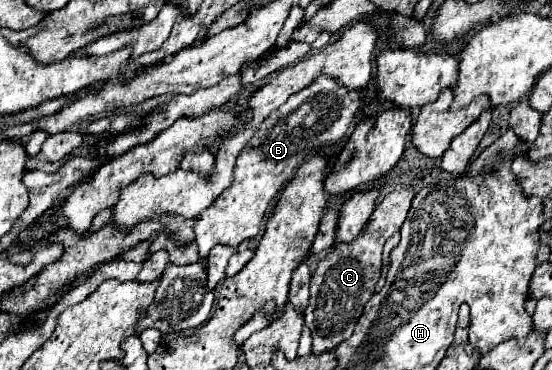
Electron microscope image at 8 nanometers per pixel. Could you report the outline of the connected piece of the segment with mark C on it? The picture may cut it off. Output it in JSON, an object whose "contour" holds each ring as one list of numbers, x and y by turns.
{"contour":[[396,185,374,209,370,221,364,225,362,233,354,241,332,247,318,261,310,283,310,303,304,311,304,321,312,331,314,353,324,353,328,349,334,349,338,343,346,341,352,335,364,305,374,295,374,285,382,269,382,247,386,239,392,237,404,223,412,197,414,197,414,189,410,185]]}

